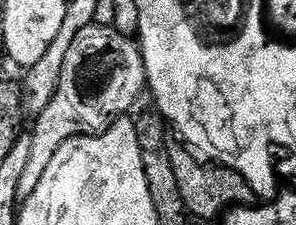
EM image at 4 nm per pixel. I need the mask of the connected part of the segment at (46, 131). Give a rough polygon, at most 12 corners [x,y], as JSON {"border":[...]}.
{"border":[[97,24],[71,43],[34,120],[24,202],[69,139],[102,135],[147,87],[138,42]]}

